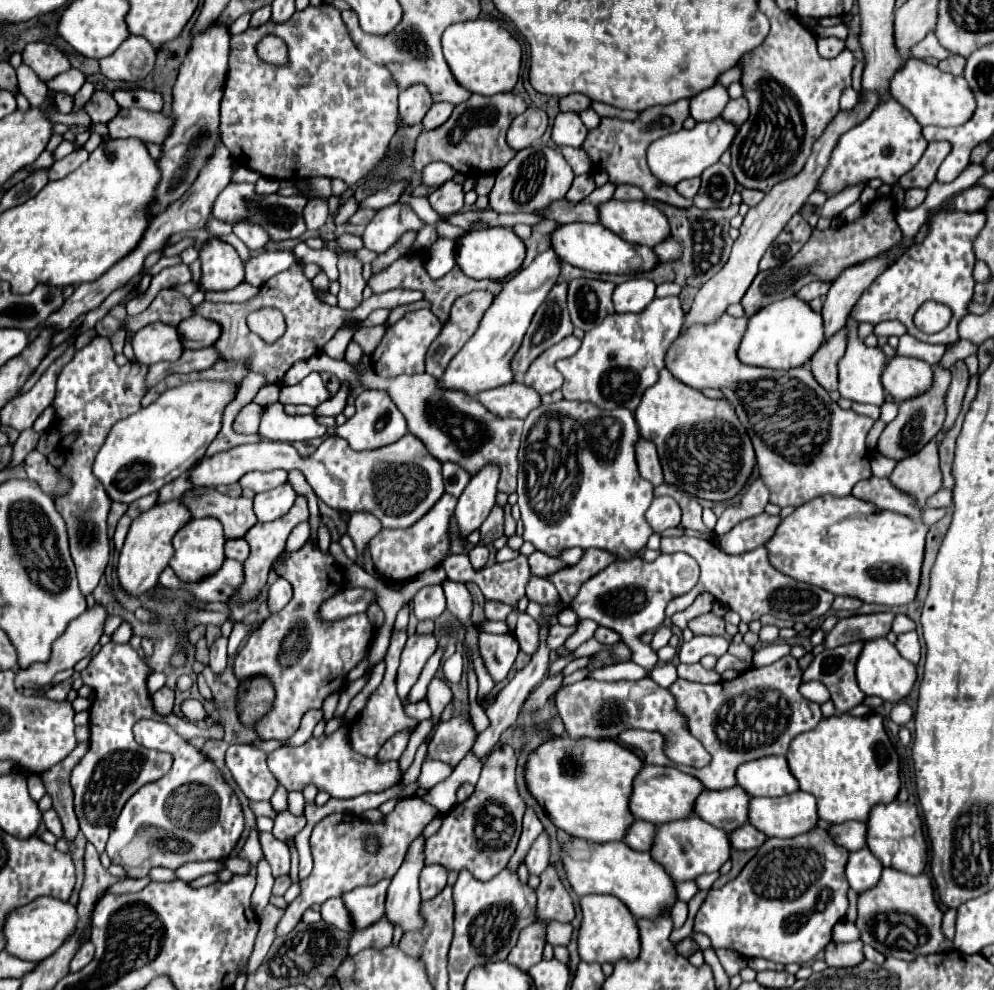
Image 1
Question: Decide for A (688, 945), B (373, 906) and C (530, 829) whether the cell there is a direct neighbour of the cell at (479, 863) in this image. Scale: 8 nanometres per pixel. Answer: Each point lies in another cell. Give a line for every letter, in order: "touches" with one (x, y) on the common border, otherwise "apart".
A: apart
B: apart
C: touches (518, 839)

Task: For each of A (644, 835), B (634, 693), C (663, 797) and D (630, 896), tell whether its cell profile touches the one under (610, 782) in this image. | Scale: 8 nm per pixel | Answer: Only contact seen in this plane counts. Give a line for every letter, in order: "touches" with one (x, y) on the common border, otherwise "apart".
A: touches (627, 829)
B: touches (591, 739)
C: touches (631, 791)
D: touches (594, 841)

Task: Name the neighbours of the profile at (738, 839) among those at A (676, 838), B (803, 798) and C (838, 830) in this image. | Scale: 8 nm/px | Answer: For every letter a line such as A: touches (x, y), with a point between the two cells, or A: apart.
A: touches (728, 842)
B: touches (756, 829)
C: apart

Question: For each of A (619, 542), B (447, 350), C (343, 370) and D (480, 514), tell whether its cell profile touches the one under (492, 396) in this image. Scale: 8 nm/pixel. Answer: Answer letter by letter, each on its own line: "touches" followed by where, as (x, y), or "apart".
A: touches (531, 411)
B: apart
C: touches (494, 413)
D: apart

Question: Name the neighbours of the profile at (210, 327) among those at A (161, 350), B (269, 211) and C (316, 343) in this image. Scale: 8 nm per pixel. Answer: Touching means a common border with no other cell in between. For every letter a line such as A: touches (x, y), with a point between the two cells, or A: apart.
A: touches (179, 337)
B: apart
C: touches (213, 321)

